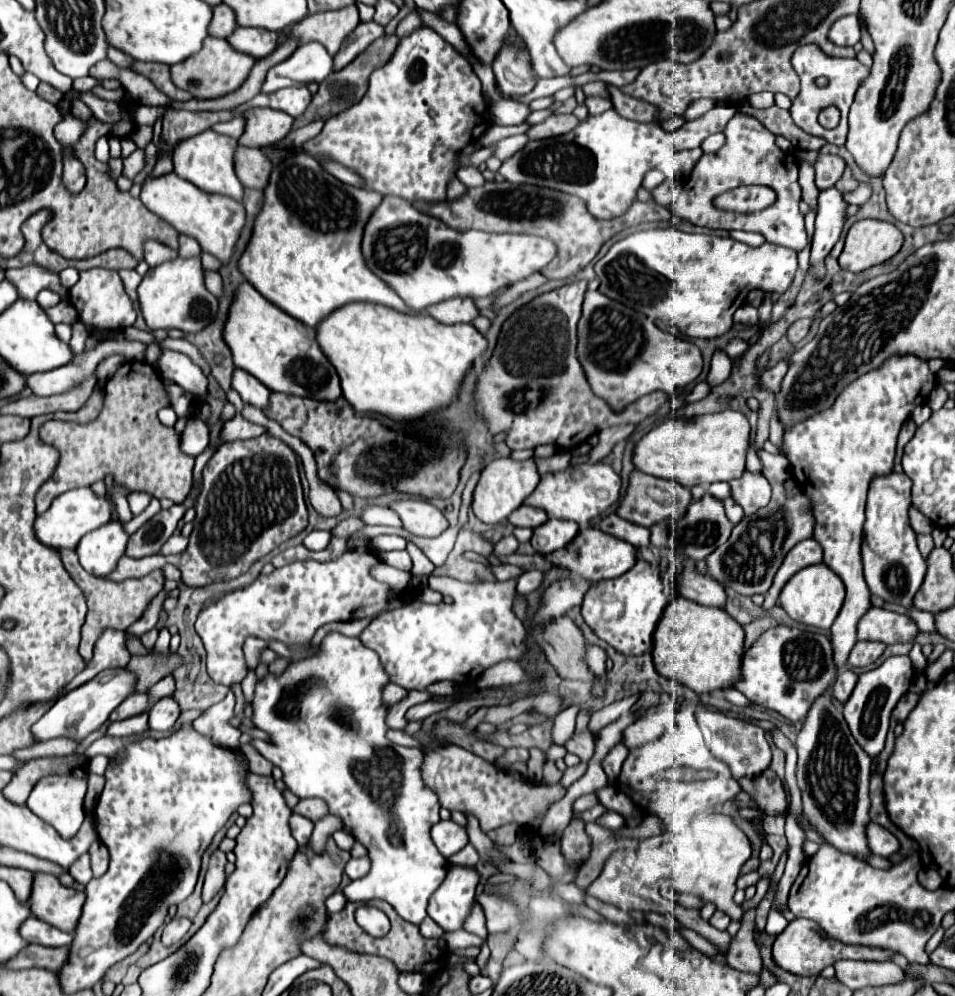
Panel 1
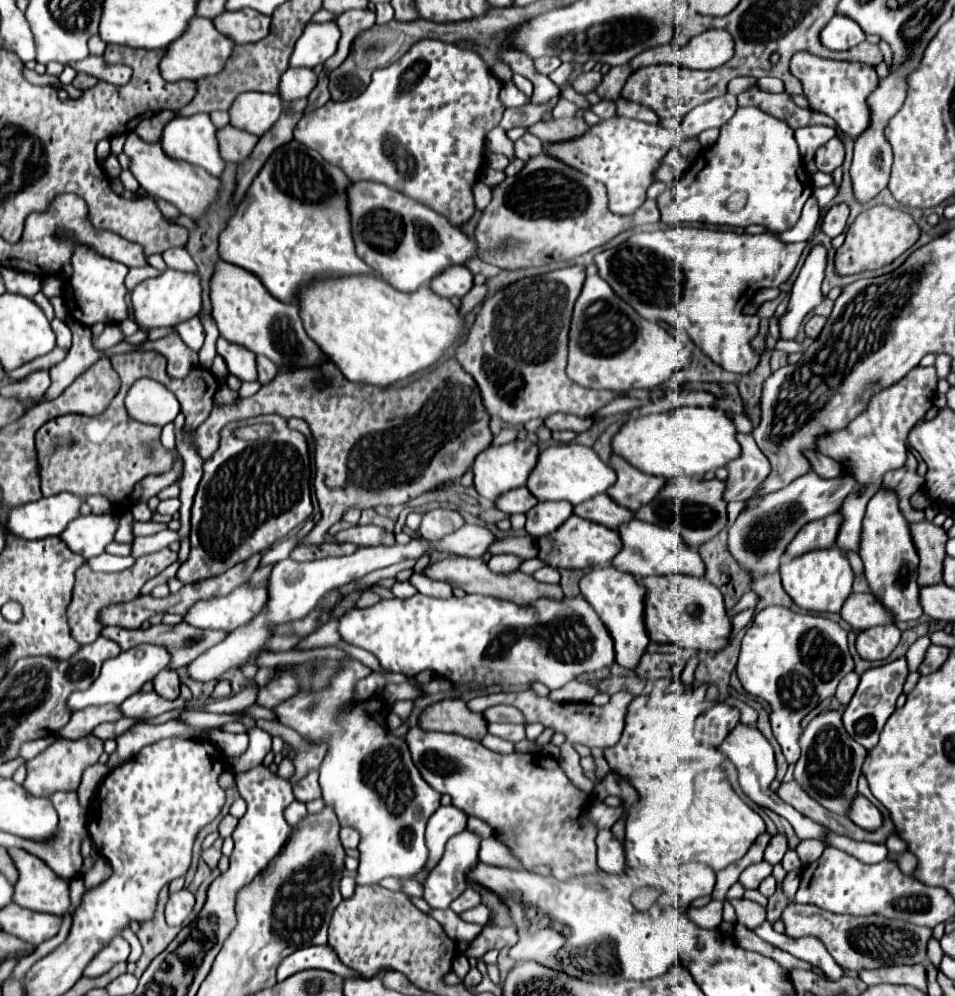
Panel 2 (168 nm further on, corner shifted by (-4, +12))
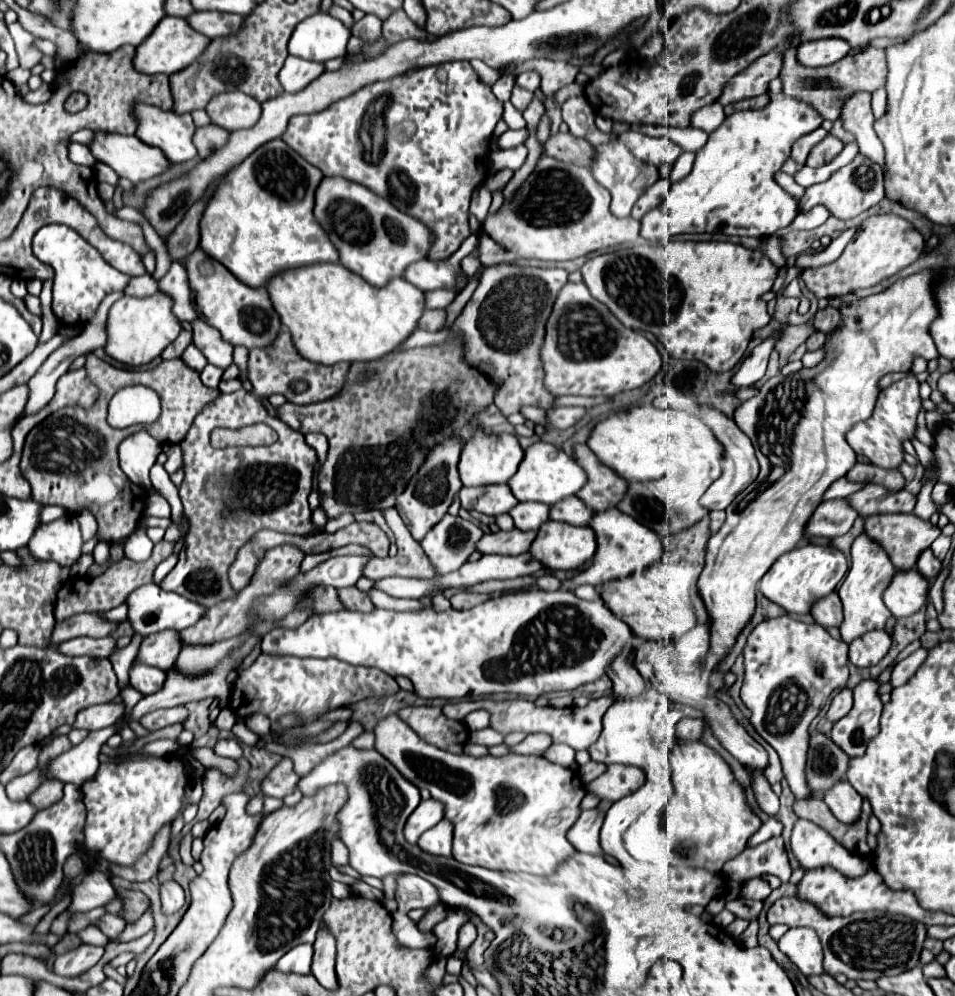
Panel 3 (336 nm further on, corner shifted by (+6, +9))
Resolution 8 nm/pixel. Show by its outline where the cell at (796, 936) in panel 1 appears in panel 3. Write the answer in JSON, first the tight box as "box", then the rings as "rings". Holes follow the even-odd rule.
{"box":[767,896,927,980],"rings":[[[799,896],[779,898],[767,912],[771,924],[811,926],[825,950],[825,970],[829,974],[845,974],[853,980],[879,980],[881,976],[897,976],[919,964],[927,928],[911,918],[885,912],[853,912],[851,916],[825,916],[815,904]]]}

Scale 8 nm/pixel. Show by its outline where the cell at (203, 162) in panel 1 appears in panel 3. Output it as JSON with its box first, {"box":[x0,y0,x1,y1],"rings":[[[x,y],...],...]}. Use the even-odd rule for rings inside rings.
{"box":[131,102,197,162],"rings":[[[137,102],[131,106],[137,120],[135,136],[141,142],[161,148],[169,162],[185,162],[197,156],[193,146],[195,124],[191,114],[175,114],[173,110],[159,110],[157,106]]]}

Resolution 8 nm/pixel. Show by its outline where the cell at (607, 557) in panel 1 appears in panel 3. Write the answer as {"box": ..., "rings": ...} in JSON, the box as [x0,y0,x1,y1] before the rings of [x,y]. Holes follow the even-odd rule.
{"box":[529,520,595,570],"rings":[[[549,520],[541,526],[529,552],[551,570],[575,570],[587,564],[595,550],[595,534],[589,526],[569,526]]]}

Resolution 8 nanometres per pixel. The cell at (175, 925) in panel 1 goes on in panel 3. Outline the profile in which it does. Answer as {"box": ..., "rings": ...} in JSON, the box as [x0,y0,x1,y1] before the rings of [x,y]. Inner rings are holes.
{"box":[161,880,185,914],"rings":[[[169,880],[169,882],[161,884],[161,904],[163,904],[165,914],[177,912],[183,906],[183,902],[185,902],[183,888],[175,880]]]}

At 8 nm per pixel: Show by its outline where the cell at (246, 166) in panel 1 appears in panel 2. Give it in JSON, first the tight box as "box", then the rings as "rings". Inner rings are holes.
{"box":[219,125,259,163],"rings":[[[233,125],[219,129],[219,151],[221,151],[223,159],[231,161],[231,163],[245,161],[251,155],[257,141],[259,141],[259,137],[255,137],[247,131],[239,131],[239,129],[235,131]]]}

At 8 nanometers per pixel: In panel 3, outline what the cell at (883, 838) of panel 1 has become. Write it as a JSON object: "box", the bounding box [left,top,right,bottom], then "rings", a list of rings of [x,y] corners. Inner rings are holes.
{"box":[823,778,863,822],"rings":[[[843,778],[841,782],[837,782],[835,786],[831,786],[823,794],[823,802],[833,810],[833,814],[841,822],[855,822],[859,818],[859,814],[861,814],[861,802],[863,802],[863,798],[849,784],[849,780]]]}

